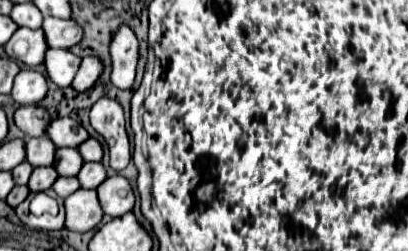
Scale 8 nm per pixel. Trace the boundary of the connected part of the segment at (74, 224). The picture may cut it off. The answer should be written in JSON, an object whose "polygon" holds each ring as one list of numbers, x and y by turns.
{"polygon":[[77,190,65,198,65,228,73,232,87,232,93,230,101,218,103,210,97,202,95,190]]}

